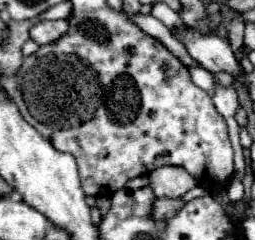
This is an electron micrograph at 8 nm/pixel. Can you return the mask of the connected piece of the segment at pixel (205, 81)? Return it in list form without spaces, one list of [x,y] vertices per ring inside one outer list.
[[[195,66],[195,68],[189,68],[189,72],[191,72],[193,82],[195,82],[199,88],[207,90],[209,94],[213,94],[213,88],[215,88],[215,78],[213,78],[213,74],[211,74],[209,70],[203,70],[201,66]]]

